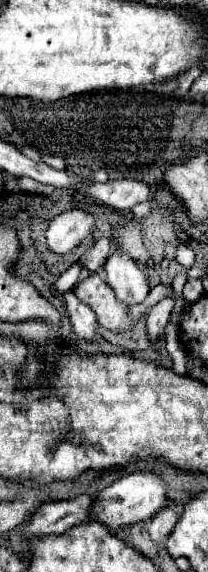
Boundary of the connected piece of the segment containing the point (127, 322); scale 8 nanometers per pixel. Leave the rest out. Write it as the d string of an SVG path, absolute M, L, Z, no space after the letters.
M91 274L89 278L81 280L71 290L83 304L91 306L97 312L99 324L107 330L133 330L137 320L127 316L127 306L115 300L113 290L107 286L105 278L99 274Z

